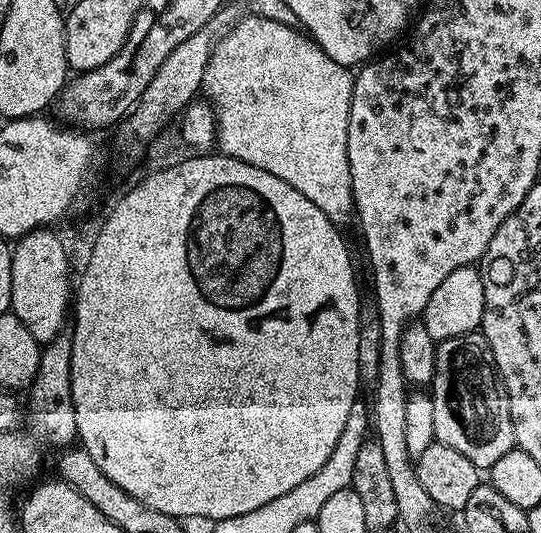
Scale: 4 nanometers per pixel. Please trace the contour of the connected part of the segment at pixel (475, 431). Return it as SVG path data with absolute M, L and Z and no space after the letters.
M480 331L459 334L459 338L438 343L431 395L435 406L436 443L459 450L463 458L471 458L477 469L492 468L503 454L515 447L517 439L509 399L499 387L491 346L487 346L487 338Z

